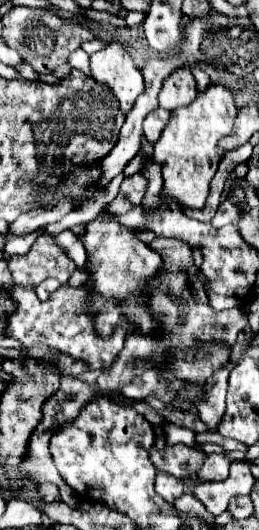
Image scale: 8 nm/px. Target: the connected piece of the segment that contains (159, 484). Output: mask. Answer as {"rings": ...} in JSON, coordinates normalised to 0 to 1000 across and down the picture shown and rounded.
{"rings":[[[606,891],[598,898],[598,928],[637,943],[637,947],[668,947],[683,936],[699,936],[714,928],[707,906],[637,894],[637,891]]]}

